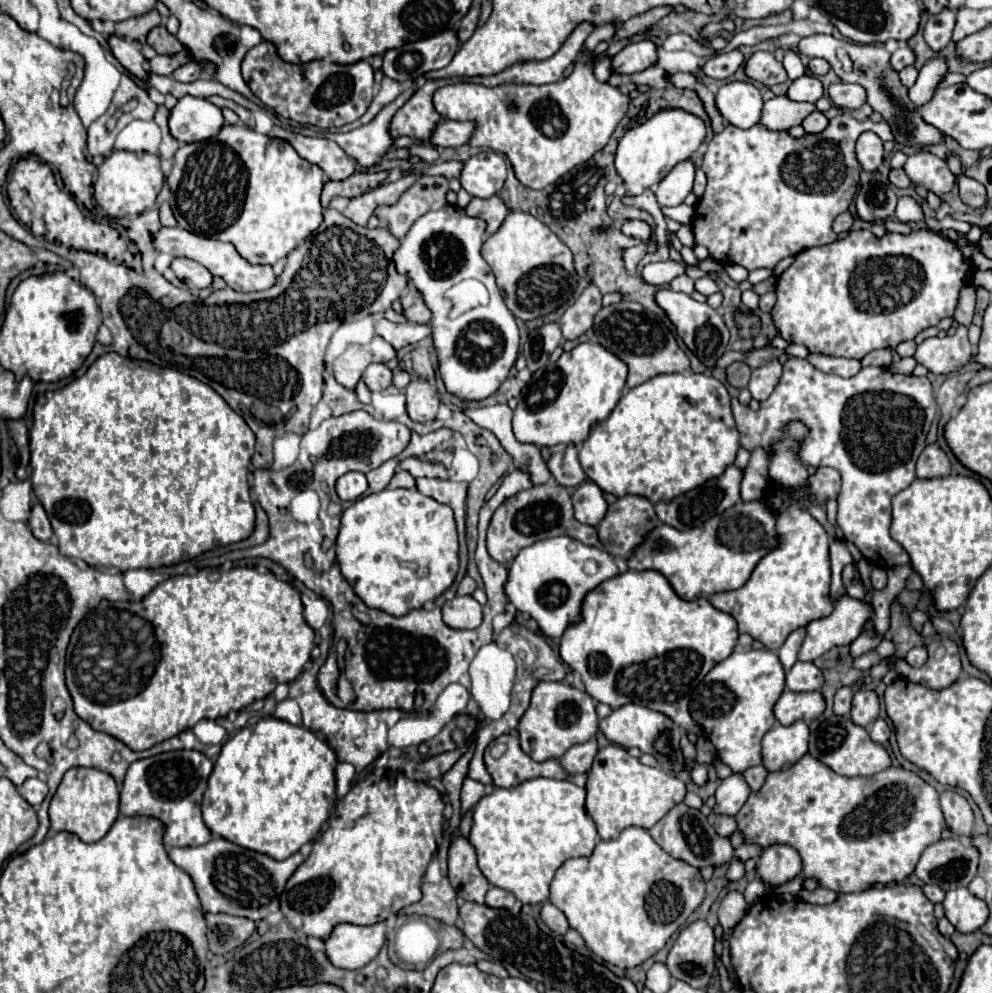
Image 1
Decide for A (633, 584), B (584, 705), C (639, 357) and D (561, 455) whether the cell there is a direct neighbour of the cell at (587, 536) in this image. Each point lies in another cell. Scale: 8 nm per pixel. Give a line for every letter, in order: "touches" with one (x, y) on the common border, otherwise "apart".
A: apart
B: apart
C: apart
D: touches (559, 484)

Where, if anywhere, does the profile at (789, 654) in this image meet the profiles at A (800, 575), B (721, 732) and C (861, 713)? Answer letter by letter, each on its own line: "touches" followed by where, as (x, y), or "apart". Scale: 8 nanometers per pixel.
A: touches (788, 635)
B: touches (780, 661)
C: apart

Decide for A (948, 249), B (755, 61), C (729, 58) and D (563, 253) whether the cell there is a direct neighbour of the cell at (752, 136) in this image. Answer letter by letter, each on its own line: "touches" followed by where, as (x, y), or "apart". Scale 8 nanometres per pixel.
A: touches (815, 246)
B: apart
C: apart
D: apart

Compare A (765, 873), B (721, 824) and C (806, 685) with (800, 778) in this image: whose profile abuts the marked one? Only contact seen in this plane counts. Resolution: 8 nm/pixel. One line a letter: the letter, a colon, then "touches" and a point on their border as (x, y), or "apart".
A: touches (793, 849)
B: touches (735, 823)
C: apart

